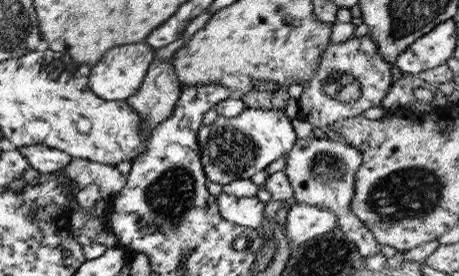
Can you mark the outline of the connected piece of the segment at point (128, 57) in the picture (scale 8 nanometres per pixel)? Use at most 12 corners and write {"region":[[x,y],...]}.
{"region":[[146,41],[108,49],[91,67],[105,101],[141,88],[157,49]]}

